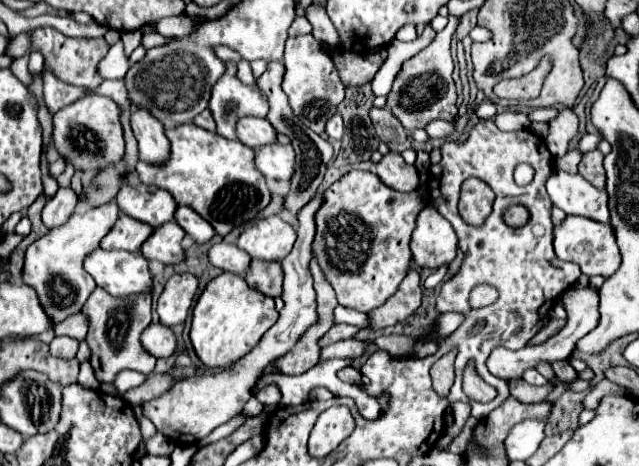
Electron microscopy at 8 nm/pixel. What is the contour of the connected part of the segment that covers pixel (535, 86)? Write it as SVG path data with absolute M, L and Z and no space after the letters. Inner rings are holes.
M544 57L540 59L540 67L534 69L532 73L528 73L522 79L508 79L508 81L500 81L494 87L494 93L498 97L508 97L508 99L532 99L540 93L540 87L544 83L544 77L548 73L548 67L552 63L546 61ZM544 67L544 69L542 69Z

